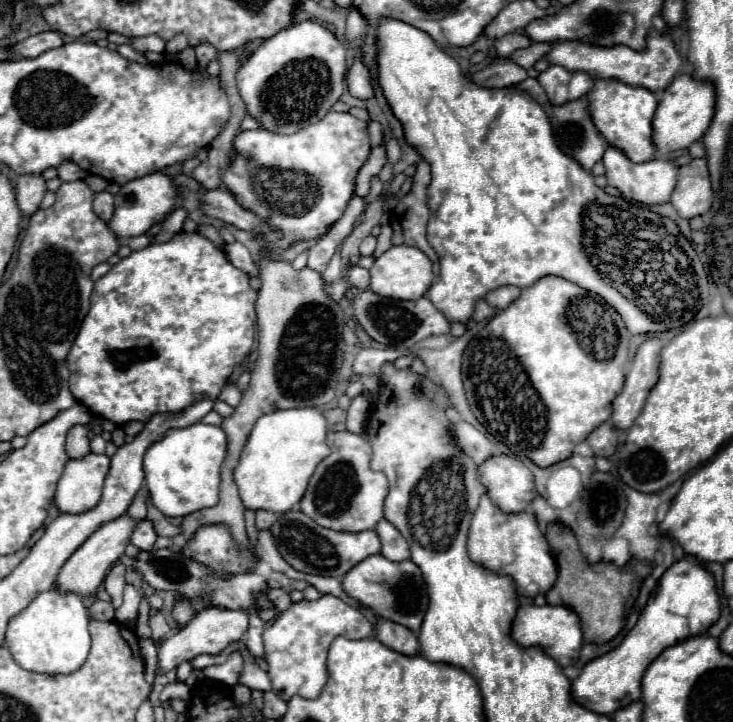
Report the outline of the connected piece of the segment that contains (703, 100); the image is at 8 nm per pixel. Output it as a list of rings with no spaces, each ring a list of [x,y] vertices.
[[[690,73],[678,75],[660,95],[660,103],[652,121],[654,127],[654,145],[662,153],[670,153],[676,149],[688,149],[694,141],[698,141],[714,115],[714,103],[716,103],[716,93],[714,85],[710,81],[700,81],[694,79]]]

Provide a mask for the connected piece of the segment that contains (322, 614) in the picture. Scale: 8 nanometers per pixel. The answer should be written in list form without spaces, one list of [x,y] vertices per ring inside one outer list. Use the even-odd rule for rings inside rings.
[[[322,595],[318,601],[300,601],[278,615],[264,631],[266,661],[270,665],[268,675],[272,679],[272,691],[288,701],[292,695],[316,699],[328,681],[326,655],[334,637],[368,639],[374,637],[372,623],[354,607],[334,595]]]

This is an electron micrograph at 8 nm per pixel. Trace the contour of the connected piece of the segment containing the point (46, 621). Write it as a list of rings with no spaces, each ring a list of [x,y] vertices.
[[[54,585],[50,591],[38,593],[24,611],[8,621],[6,645],[16,659],[16,663],[28,671],[48,673],[48,675],[68,675],[80,669],[90,651],[88,633],[88,611],[80,595],[60,593]]]

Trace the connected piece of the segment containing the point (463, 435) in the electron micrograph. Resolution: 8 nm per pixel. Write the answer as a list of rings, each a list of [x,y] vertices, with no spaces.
[[[454,423],[450,429],[452,429],[452,435],[454,435],[458,447],[466,455],[470,455],[478,465],[494,455],[510,453],[510,449],[504,443],[498,443],[498,439],[494,439],[494,437],[490,441],[484,433],[480,433],[470,423]]]

